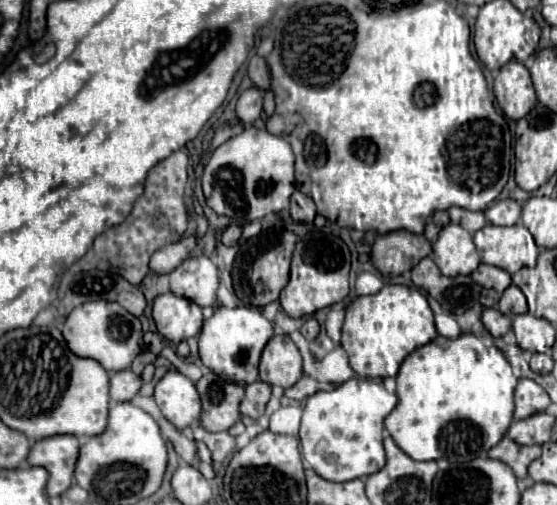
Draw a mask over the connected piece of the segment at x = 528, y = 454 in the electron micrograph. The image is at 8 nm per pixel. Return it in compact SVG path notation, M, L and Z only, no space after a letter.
M505 435L495 447L491 447L487 451L487 455L491 459L507 463L513 469L515 477L523 479L523 477L527 477L527 465L541 455L541 447L539 445L531 445L531 447L529 445L519 445Z

